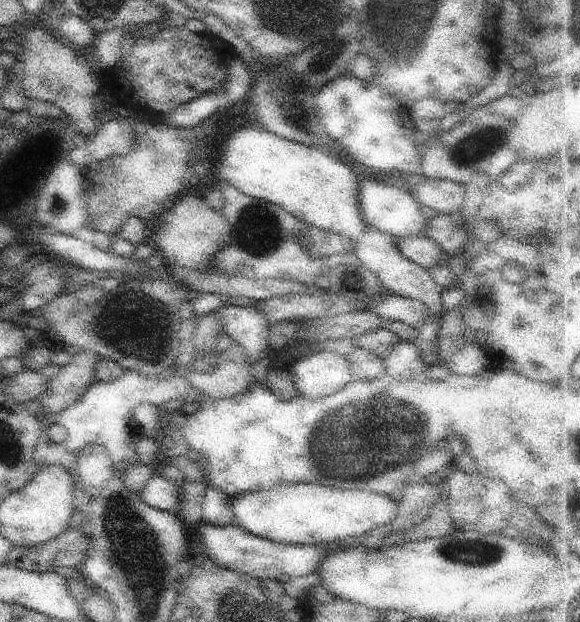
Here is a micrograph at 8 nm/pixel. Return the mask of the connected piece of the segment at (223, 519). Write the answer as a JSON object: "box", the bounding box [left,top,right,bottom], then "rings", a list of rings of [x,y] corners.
{"box":[202,484,234,527],"rings":[[[210,484],[206,489],[202,504],[202,516],[203,520],[212,526],[227,527],[232,524],[234,514],[232,514],[230,498],[220,490],[220,487]]]}

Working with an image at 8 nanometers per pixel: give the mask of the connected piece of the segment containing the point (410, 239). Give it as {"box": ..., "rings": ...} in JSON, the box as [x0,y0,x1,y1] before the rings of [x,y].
{"box":[396,236,445,269],"rings":[[[396,236],[396,246],[402,252],[404,258],[412,260],[424,268],[434,269],[435,266],[444,262],[445,251],[442,247],[424,236]]]}

